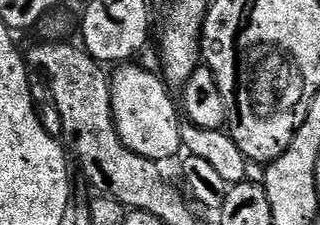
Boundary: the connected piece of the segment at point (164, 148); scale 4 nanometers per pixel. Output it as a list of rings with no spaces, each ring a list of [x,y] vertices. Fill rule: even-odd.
[[[123,63],[114,74],[110,74],[111,83],[111,106],[113,107],[113,119],[117,127],[117,135],[129,151],[141,155],[145,159],[156,163],[164,163],[170,157],[178,158],[183,149],[181,139],[181,113],[177,106],[177,101],[171,98],[172,90],[158,72],[143,68],[137,63]]]

